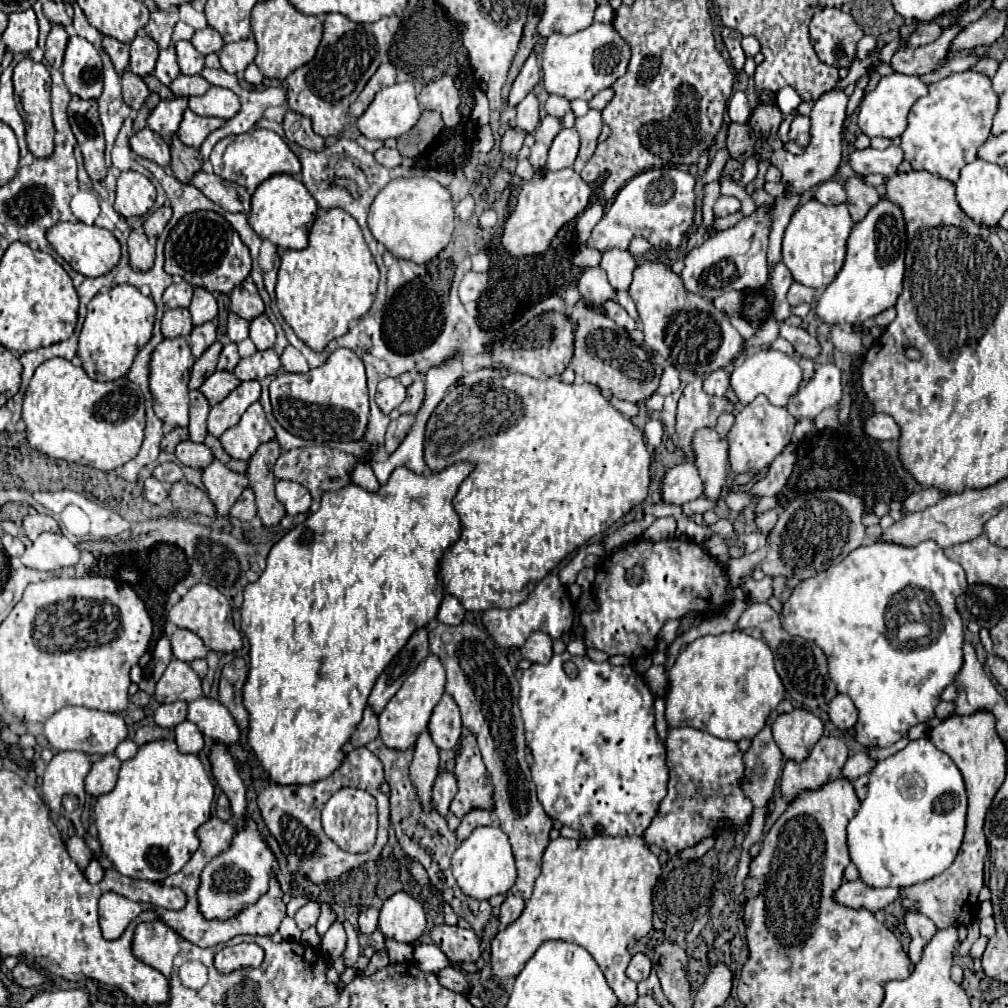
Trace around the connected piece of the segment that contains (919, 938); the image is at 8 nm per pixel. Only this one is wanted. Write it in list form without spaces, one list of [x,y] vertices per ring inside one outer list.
[[[906,911],[906,929],[910,933],[908,957],[912,963],[918,963],[924,947],[936,935],[936,925],[932,925],[932,921],[928,921],[928,917],[924,917],[924,915]]]

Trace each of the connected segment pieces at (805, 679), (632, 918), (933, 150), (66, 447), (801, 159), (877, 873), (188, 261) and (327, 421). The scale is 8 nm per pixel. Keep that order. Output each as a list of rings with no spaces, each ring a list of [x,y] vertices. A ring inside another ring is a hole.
[[[750,603],[750,607],[740,615],[736,623],[736,629],[748,629],[748,627],[758,627],[764,633],[766,643],[774,651],[776,671],[786,687],[788,697],[806,709],[818,709],[818,707],[826,709],[828,701],[838,691],[836,691],[836,685],[832,685],[832,679],[828,677],[828,661],[824,653],[812,641],[804,641],[784,631],[778,613],[768,603]]]
[[[596,835],[592,839],[558,837],[550,841],[550,845],[544,851],[542,873],[534,883],[532,897],[528,899],[522,915],[508,927],[500,929],[492,939],[492,961],[490,961],[492,979],[500,987],[506,987],[508,979],[516,977],[522,971],[526,961],[538,951],[542,943],[552,939],[562,939],[584,947],[594,957],[610,989],[616,993],[622,1005],[636,1003],[638,999],[636,983],[626,977],[626,968],[632,957],[628,952],[628,943],[646,937],[648,931],[652,929],[652,887],[656,885],[658,875],[660,875],[658,857],[648,851],[648,845],[638,835],[632,837]]]
[[[964,71],[964,73],[954,73],[938,83],[928,85],[928,95],[916,101],[916,105],[908,113],[908,127],[902,133],[902,143],[900,149],[904,151],[904,159],[910,161],[912,169],[928,171],[932,175],[944,177],[948,181],[956,181],[960,175],[960,169],[976,159],[978,147],[990,137],[990,127],[992,127],[992,117],[996,113],[996,93],[992,89],[992,83],[986,75],[976,73],[976,71]]]
[[[54,357],[44,361],[34,371],[34,377],[24,393],[22,421],[26,423],[30,447],[38,449],[40,453],[52,459],[112,471],[128,463],[140,451],[140,441],[144,439],[144,395],[140,387],[128,381],[128,377],[120,377],[116,381],[94,381],[82,367],[76,367],[68,359]]]
[[[834,87],[820,95],[820,99],[814,103],[810,113],[810,119],[812,119],[810,143],[804,147],[804,153],[800,155],[792,155],[784,149],[776,149],[776,137],[770,137],[774,147],[774,155],[770,161],[782,171],[782,183],[786,193],[802,195],[810,191],[812,187],[828,181],[836,173],[840,165],[840,157],[842,157],[842,125],[846,119],[846,105],[848,105],[848,95],[844,93],[844,89]]]
[[[928,739],[910,741],[902,751],[880,761],[870,773],[868,795],[848,825],[850,859],[868,887],[910,887],[946,871],[958,855],[966,823],[966,789],[954,761]]]
[[[194,211],[184,215],[170,231],[164,247],[164,271],[180,275],[194,287],[206,287],[212,293],[230,293],[250,273],[250,251],[238,237],[236,229],[214,211]],[[232,259],[242,259],[242,267],[234,267]]]
[[[338,347],[326,363],[308,373],[280,373],[270,383],[270,401],[276,421],[292,435],[318,445],[326,441],[360,439],[370,413],[364,363],[350,349]]]

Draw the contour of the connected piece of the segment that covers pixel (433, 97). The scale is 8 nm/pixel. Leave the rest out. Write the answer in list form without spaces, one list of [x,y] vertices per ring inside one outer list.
[[[438,79],[428,83],[418,95],[420,109],[438,111],[446,123],[446,127],[454,127],[460,123],[460,91],[452,83],[452,79]]]

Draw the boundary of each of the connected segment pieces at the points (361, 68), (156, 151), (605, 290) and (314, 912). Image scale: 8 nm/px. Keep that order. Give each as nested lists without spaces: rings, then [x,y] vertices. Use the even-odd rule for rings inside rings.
[[[328,13],[324,17],[324,37],[318,45],[314,59],[288,75],[288,107],[300,115],[310,117],[312,127],[318,135],[340,135],[340,131],[344,129],[350,103],[358,97],[368,79],[376,73],[382,63],[382,57],[390,49],[392,33],[386,23],[386,17],[376,23],[352,23],[340,13]]]
[[[148,127],[132,133],[130,149],[144,159],[150,159],[162,167],[168,167],[168,143]]]
[[[600,267],[584,269],[582,277],[578,281],[578,289],[580,289],[580,295],[584,297],[584,301],[592,307],[600,307],[608,299],[616,299],[616,291],[608,283],[606,273]]]
[[[310,901],[310,903],[306,903],[304,907],[300,907],[300,909],[296,911],[294,921],[296,921],[296,925],[304,931],[304,929],[308,929],[308,927],[316,925],[318,915],[320,915],[320,905],[318,905],[318,903],[314,903],[314,901]]]

